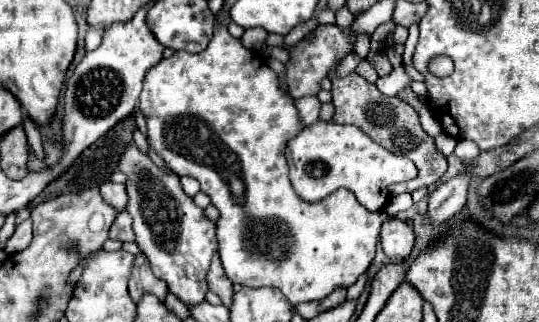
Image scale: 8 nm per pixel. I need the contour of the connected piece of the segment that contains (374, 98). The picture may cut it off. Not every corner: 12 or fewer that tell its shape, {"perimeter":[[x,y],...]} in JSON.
{"perimeter":[[331,66],[333,122],[355,124],[407,156],[415,180],[393,196],[435,184],[447,160],[417,112],[355,72]]}

